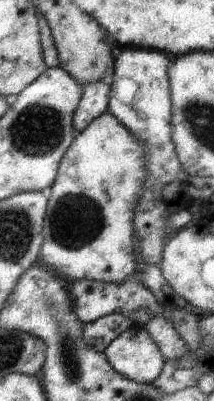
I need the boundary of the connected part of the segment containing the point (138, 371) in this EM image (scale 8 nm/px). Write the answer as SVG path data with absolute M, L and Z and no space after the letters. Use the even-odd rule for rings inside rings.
M132 326L119 334L105 349L110 366L138 384L154 384L165 365L164 357L150 334Z

